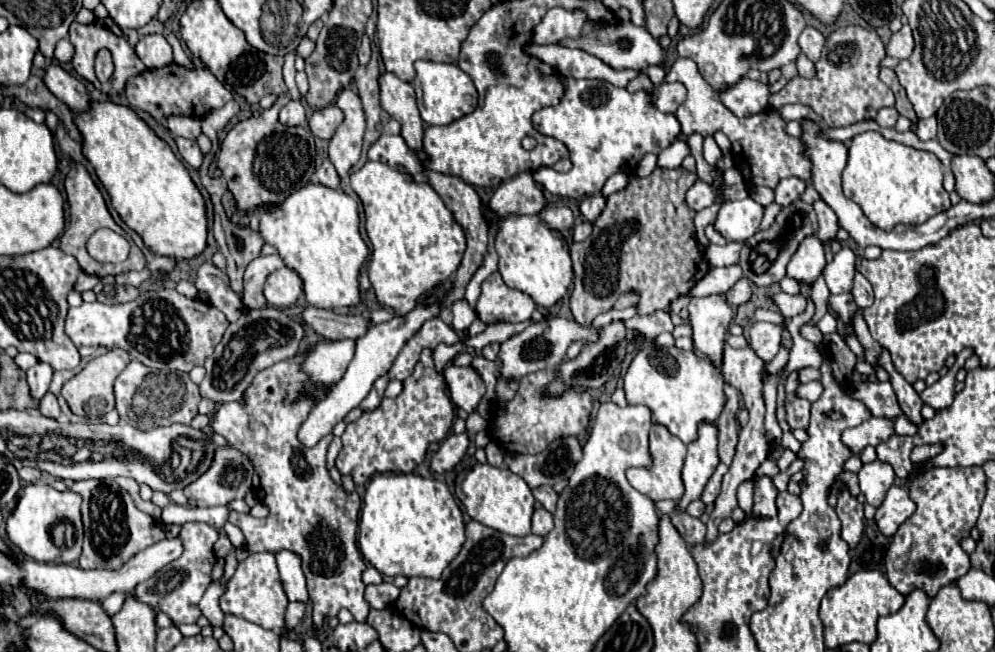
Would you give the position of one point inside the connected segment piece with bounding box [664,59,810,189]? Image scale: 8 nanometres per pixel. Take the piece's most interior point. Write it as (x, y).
(765, 155)

